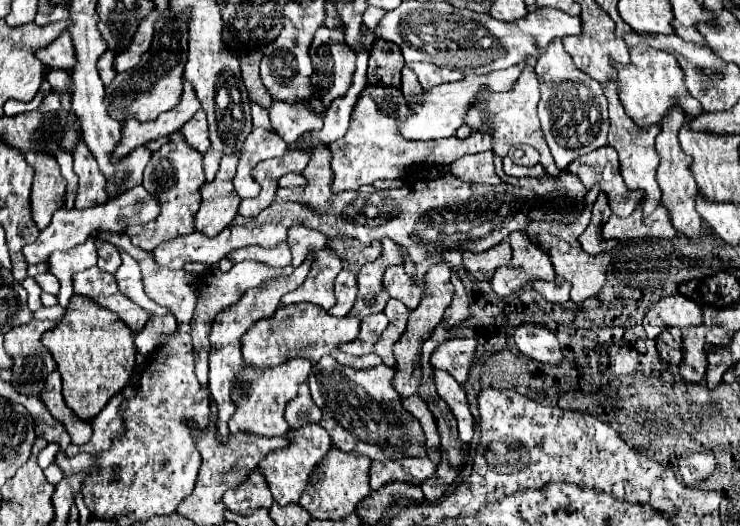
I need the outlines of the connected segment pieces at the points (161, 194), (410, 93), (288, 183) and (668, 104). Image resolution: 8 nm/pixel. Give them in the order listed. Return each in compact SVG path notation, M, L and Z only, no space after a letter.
M175 131L169 137L171 137L171 141L167 141L167 145L163 145L155 153L157 161L147 163L145 179L143 179L143 187L149 193L155 193L159 197L161 215L155 221L147 223L147 225L127 227L127 235L131 237L131 243L135 247L147 249L147 251L155 249L163 241L169 241L169 239L175 239L179 235L187 235L187 233L195 231L193 215L197 213L199 203L201 203L201 195L197 191L205 183L203 155L197 149L191 149L191 145L187 145L187 141L183 141L183 133Z
M405 65L403 67L403 79L401 79L401 91L403 91L403 95L405 97L415 97L415 103L419 103L419 101L423 101L419 95L423 93L423 89L421 89L421 85L419 85L419 81L417 81L417 77L411 73L411 69L409 69L409 65Z
M287 173L279 179L279 185L281 187L305 187L307 181L305 181L303 173Z
M639 45L639 49L631 49L631 65L619 65L619 99L625 107L625 113L639 127L661 123L663 115L673 107L681 107L685 115L697 119L703 113L703 107L687 89L683 89L683 69L671 53L655 51L649 45Z

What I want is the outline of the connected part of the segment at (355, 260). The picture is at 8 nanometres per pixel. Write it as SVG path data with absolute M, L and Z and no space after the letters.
M333 237L329 241L331 241L331 245L327 245L327 249L331 247L341 257L343 269L349 269L353 273L359 273L365 263L379 259L381 249L383 249L379 241L375 241L375 245L363 245L361 241L341 239L341 237Z

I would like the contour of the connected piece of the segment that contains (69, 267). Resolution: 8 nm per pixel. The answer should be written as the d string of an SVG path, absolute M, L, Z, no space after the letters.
M91 237L89 241L75 245L75 249L63 251L63 253L53 253L49 257L49 271L59 279L61 283L61 291L59 291L59 305L67 307L69 299L73 295L73 287L71 287L71 277L79 271L85 271L89 267L97 265L97 251L95 251L95 237Z

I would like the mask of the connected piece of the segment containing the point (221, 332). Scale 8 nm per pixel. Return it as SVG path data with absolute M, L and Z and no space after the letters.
M307 253L305 261L287 277L287 279L271 279L267 281L265 285L261 285L259 289L251 289L247 291L241 301L229 309L225 309L223 313L219 313L213 321L213 329L211 329L211 355L209 355L209 391L211 391L211 397L213 401L217 403L217 421L215 421L215 431L219 433L219 443L227 441L229 437L229 419L231 415L235 413L235 403L231 399L231 387L235 383L235 377L237 373L245 367L241 363L241 355L239 355L239 349L241 349L241 337L243 333L247 333L247 329L251 329L251 325L255 325L255 321L259 319L269 319L275 315L275 311L279 309L279 299L283 297L283 293L289 293L291 289L297 289L305 277L309 275L311 271L311 265L313 265L313 259L315 253Z

